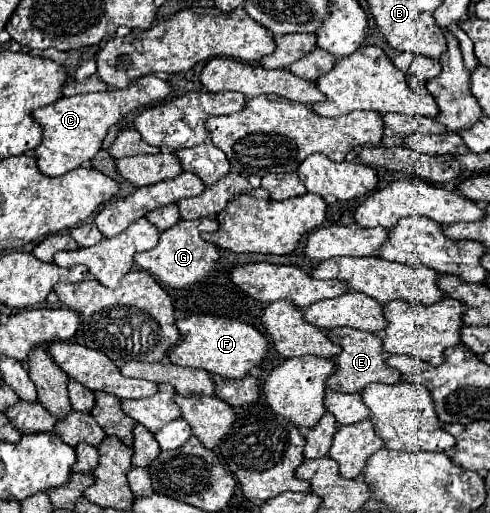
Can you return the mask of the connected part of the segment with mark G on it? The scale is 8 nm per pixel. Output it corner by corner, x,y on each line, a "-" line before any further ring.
210,218
180,220
170,230
164,230
160,234
158,246
154,246
148,252
136,252
134,262
142,270
156,276
162,284
168,284
172,288
184,288
184,286
196,284
196,282
204,280
214,270
214,266
216,266
216,262
220,258
218,246
202,240
202,236
200,236
202,232
216,232
216,228
218,228
218,222
210,220

